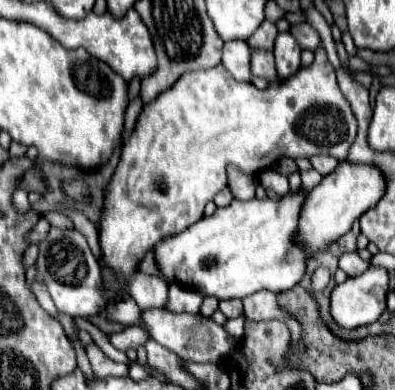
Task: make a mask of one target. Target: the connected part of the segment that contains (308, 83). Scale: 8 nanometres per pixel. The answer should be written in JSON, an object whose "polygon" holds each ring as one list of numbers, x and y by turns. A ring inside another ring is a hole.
{"polygon":[[316,50,316,60,312,66,308,68,300,68,292,78,288,80,278,80,276,84,268,86,268,90,258,90,254,88,252,84,240,84,236,82,222,66,214,68,214,82,212,84,204,84,204,82,198,82,194,80,194,74,182,74,178,78,178,82,166,90,164,94,160,94,154,102,146,104,138,122,136,122,136,128,134,132,130,134,130,138,124,142,124,148,122,148,122,156,120,156,120,162,118,162,118,168,106,188,106,206,104,206,104,216,102,216,102,222,100,222,100,248,104,252,104,258,102,258,102,274,104,274,104,282,106,284,112,284,114,288,120,290,122,298,126,296,126,286,120,278,116,278,112,272,118,272,122,276,132,276,136,272,136,266,138,266,138,260,146,254,146,250,150,250,152,246,156,246,162,238,168,238,172,234,178,234,180,230,186,230,186,226,192,226,196,224,202,216,204,216,204,206,206,202,210,202,222,188,226,188,228,184,228,176,226,176,226,166,228,164,234,164,238,166,242,172,246,174,256,174,258,170,264,170,268,166,272,166,274,162,278,162,280,158,310,158,314,154,326,154,326,156,334,156,338,158,340,162,348,156,348,146,352,146,354,138,356,138,356,116,352,114,352,108,348,106,348,100,344,98,344,94,340,92,338,84,336,84,336,74,334,74,334,68,332,64,328,62,326,58,326,52,324,50],[158,180,164,180,166,182,166,190,156,190,156,182]]}

